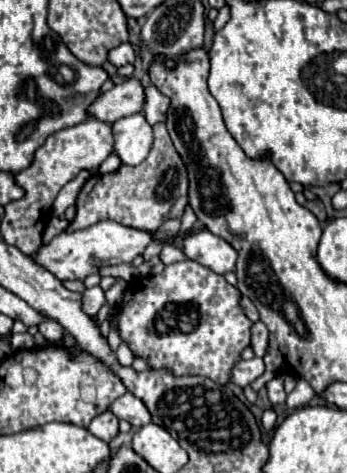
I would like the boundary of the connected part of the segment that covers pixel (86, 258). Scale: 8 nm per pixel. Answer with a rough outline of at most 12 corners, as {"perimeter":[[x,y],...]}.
{"perimeter":[[99,221],[63,231],[35,261],[57,279],[131,263],[155,231]]}

